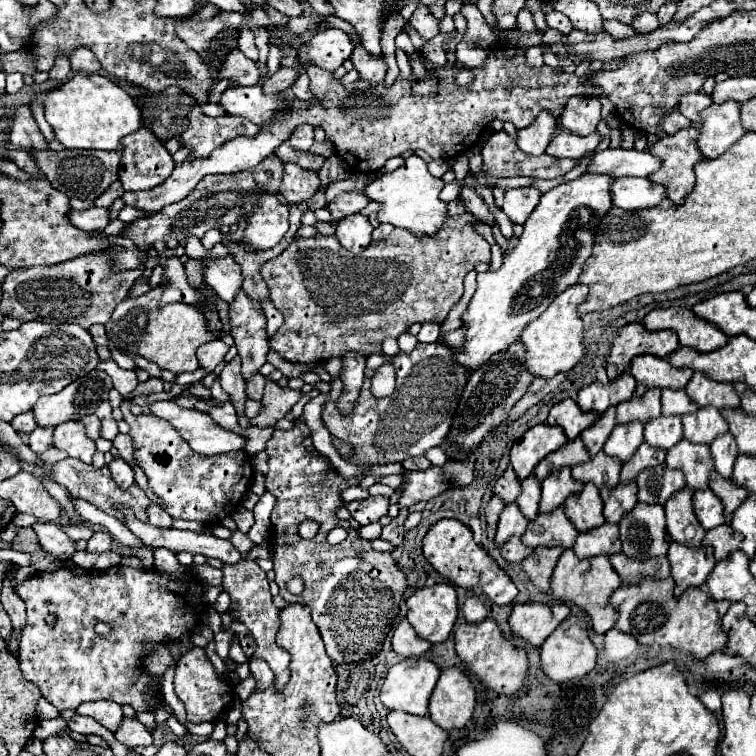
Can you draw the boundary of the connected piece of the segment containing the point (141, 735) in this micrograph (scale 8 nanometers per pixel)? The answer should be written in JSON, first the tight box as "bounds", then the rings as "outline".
{"bounds":[115,717,153,748],"outline":[[[124,717],[115,737],[129,748],[147,747],[153,743],[152,733],[136,717]]]}

